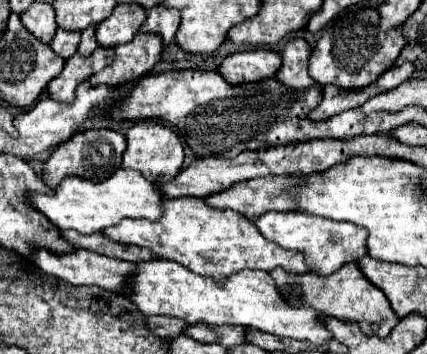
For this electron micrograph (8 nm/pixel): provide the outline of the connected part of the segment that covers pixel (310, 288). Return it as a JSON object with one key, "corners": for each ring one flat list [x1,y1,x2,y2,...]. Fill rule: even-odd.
{"corners":[[355,262,341,266,331,276,319,274,287,274,283,268,275,268,269,272,277,284,279,294,289,306,311,306,325,316,333,316,341,322,355,322,365,336,387,336,391,328,399,322,397,314,391,310,385,294,367,282]]}

